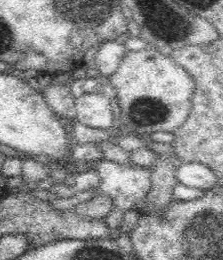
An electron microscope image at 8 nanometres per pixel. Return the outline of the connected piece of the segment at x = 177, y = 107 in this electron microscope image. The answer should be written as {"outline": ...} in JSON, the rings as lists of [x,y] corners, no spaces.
{"outline":[[[156,48],[127,50],[108,80],[115,88],[120,105],[118,125],[129,134],[147,137],[159,131],[172,133],[190,114],[192,95],[196,89],[192,76],[170,55],[163,55]]]}

